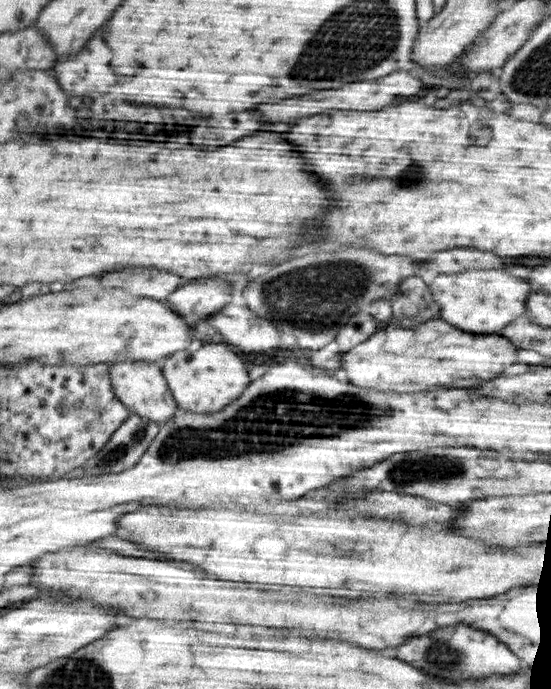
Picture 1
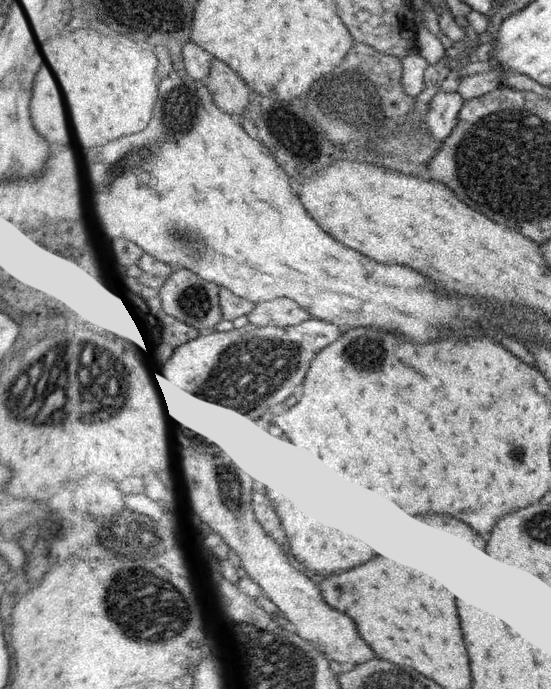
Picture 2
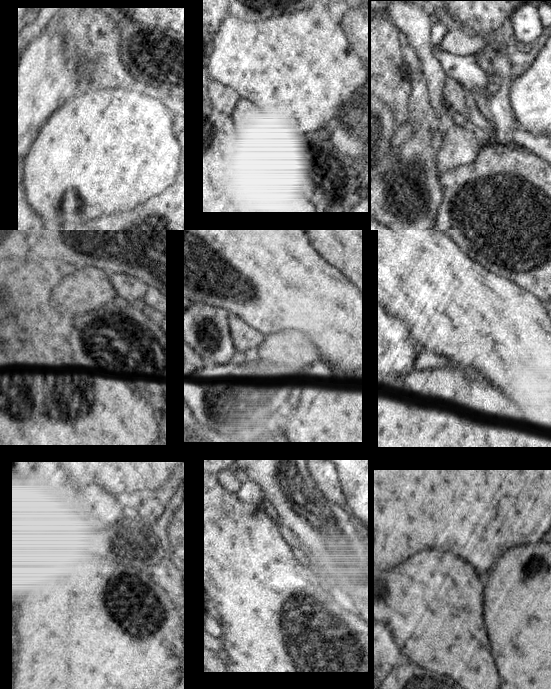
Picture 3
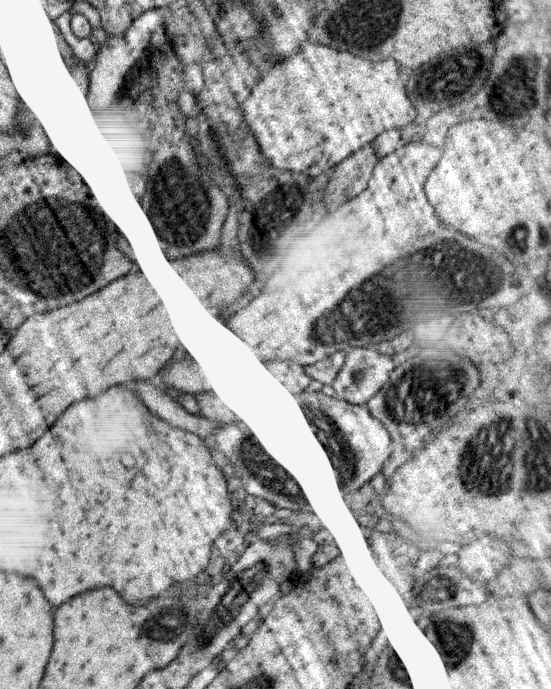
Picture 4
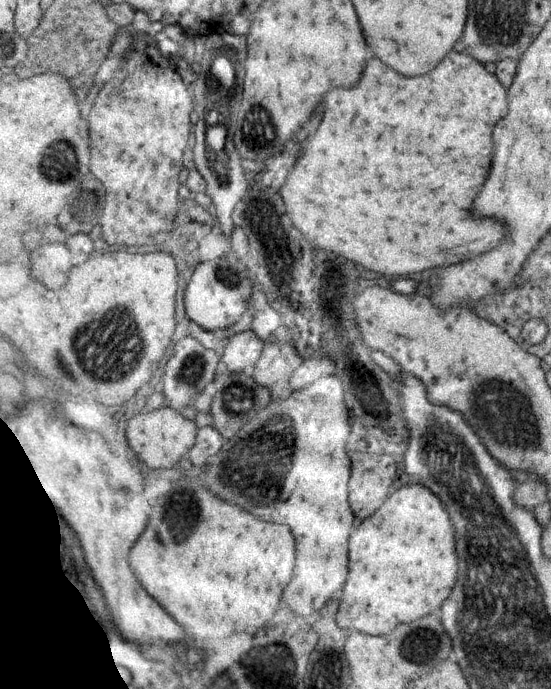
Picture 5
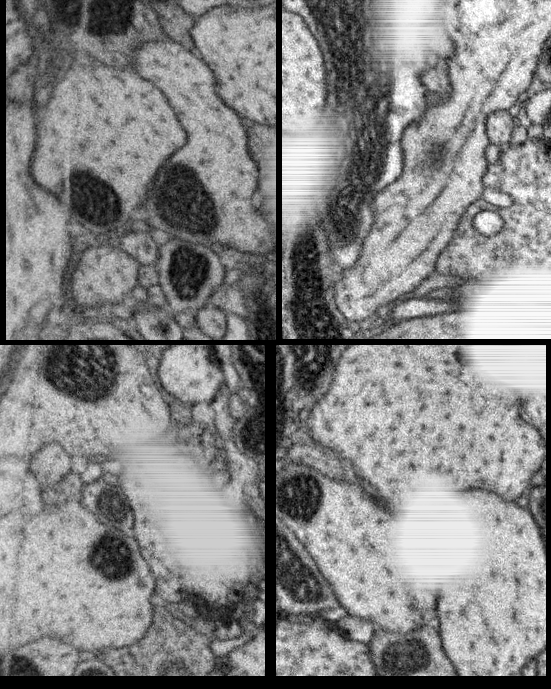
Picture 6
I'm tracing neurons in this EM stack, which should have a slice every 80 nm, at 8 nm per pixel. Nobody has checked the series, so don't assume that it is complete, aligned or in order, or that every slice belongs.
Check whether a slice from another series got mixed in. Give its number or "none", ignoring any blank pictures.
1

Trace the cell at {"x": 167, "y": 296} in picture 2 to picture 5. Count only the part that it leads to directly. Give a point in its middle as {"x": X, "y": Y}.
{"x": 241, "y": 352}

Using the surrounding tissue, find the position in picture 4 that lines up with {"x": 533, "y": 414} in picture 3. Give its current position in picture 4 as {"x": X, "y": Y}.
{"x": 27, "y": 432}

